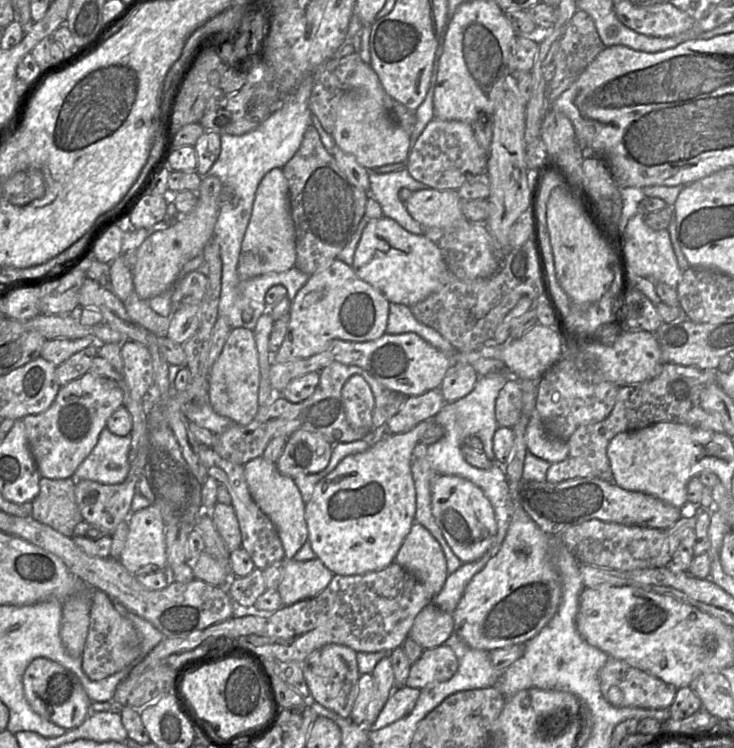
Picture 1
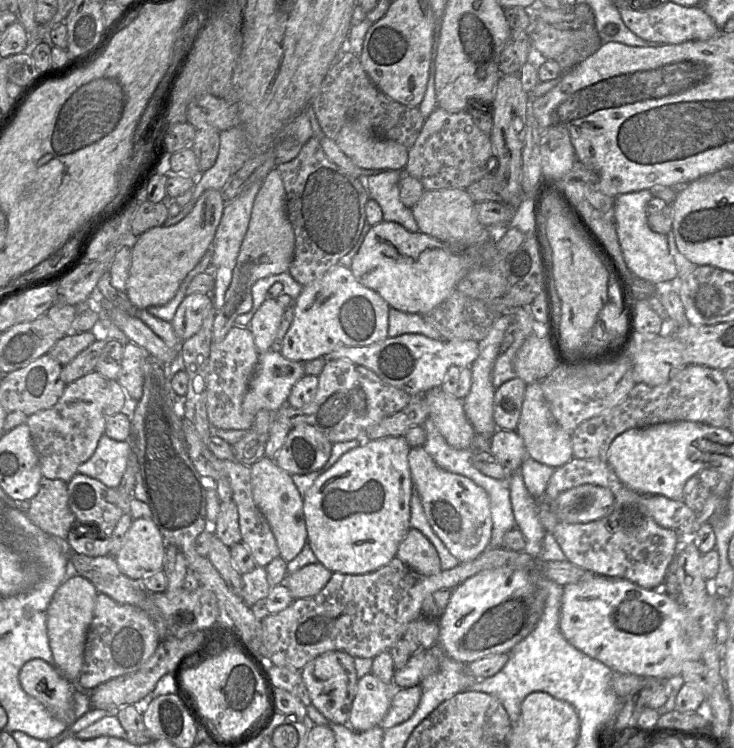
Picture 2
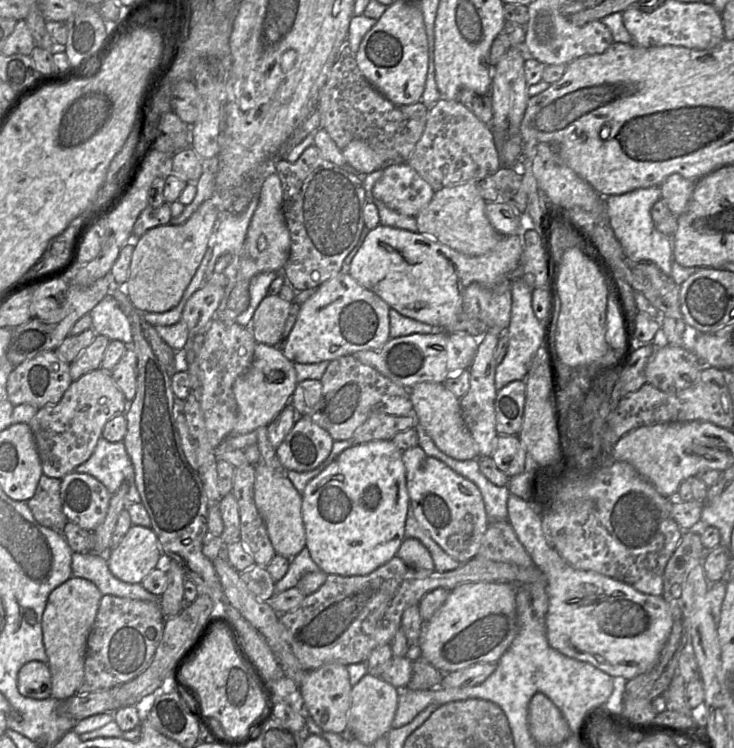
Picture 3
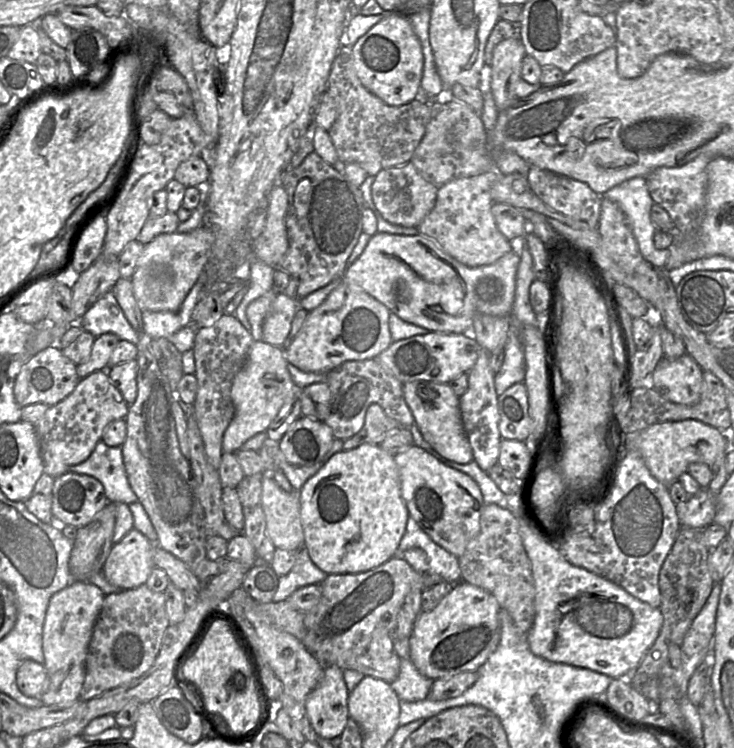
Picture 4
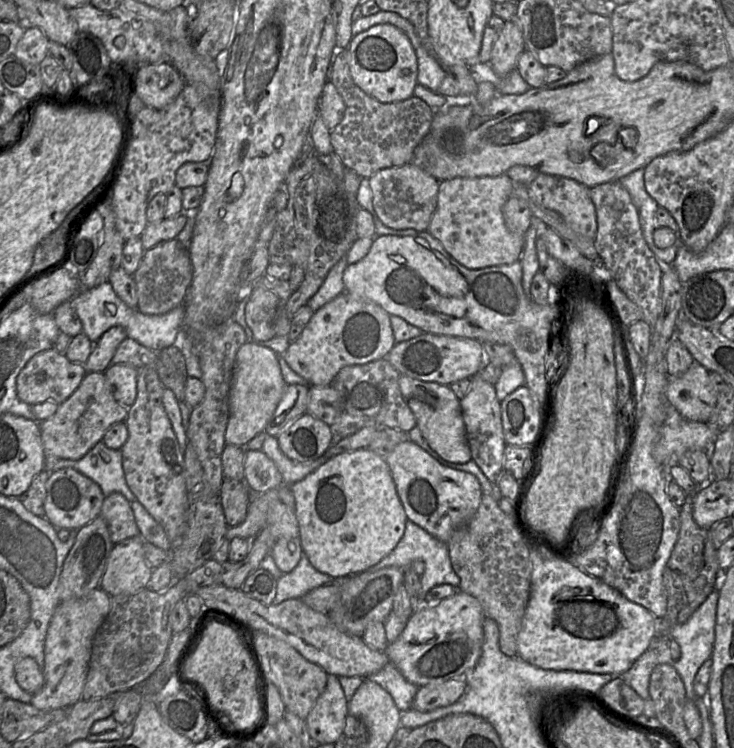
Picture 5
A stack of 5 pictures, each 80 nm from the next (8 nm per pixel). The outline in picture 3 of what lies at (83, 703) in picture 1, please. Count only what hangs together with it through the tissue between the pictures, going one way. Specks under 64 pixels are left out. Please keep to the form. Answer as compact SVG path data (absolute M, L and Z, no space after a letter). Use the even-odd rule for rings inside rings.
M33 660L18 672L17 687L21 695L32 699L51 698L51 672L46 663Z

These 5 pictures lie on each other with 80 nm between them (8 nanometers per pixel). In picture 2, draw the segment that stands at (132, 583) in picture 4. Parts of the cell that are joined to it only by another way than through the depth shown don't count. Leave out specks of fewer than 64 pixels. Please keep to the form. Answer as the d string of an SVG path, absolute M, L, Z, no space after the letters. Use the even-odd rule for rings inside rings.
M146 518L132 520L115 561L129 579L140 581L146 575L162 570L166 543L154 523Z

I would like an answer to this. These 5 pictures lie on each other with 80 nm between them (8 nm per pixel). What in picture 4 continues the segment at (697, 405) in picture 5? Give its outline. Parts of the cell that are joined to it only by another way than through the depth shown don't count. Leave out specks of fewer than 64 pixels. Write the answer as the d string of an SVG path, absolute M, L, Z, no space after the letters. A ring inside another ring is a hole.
M688 353L675 360L663 357L649 383L671 402L695 405L701 398L703 373L704 370Z

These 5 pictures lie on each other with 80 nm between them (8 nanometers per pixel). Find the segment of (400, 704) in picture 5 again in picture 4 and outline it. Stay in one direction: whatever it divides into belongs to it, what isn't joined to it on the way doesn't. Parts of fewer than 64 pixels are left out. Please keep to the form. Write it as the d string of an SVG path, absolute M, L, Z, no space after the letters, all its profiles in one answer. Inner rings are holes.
M400 659L400 672L390 683L400 701L415 702L427 698L434 680L421 674L410 659Z

